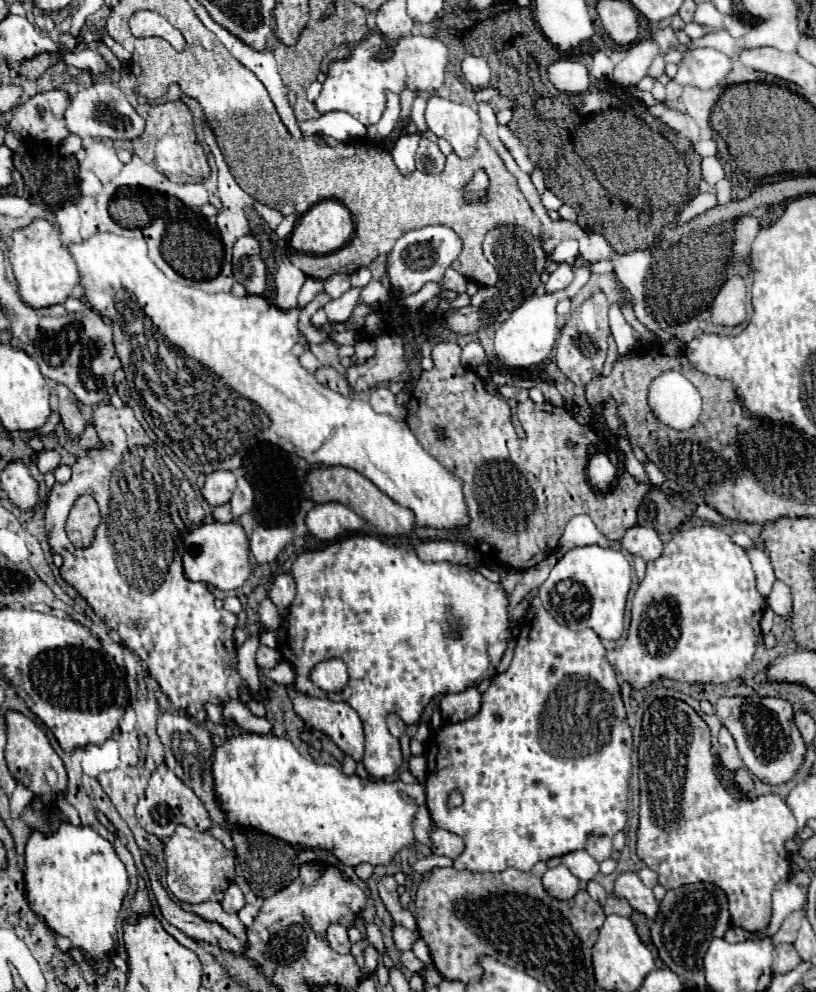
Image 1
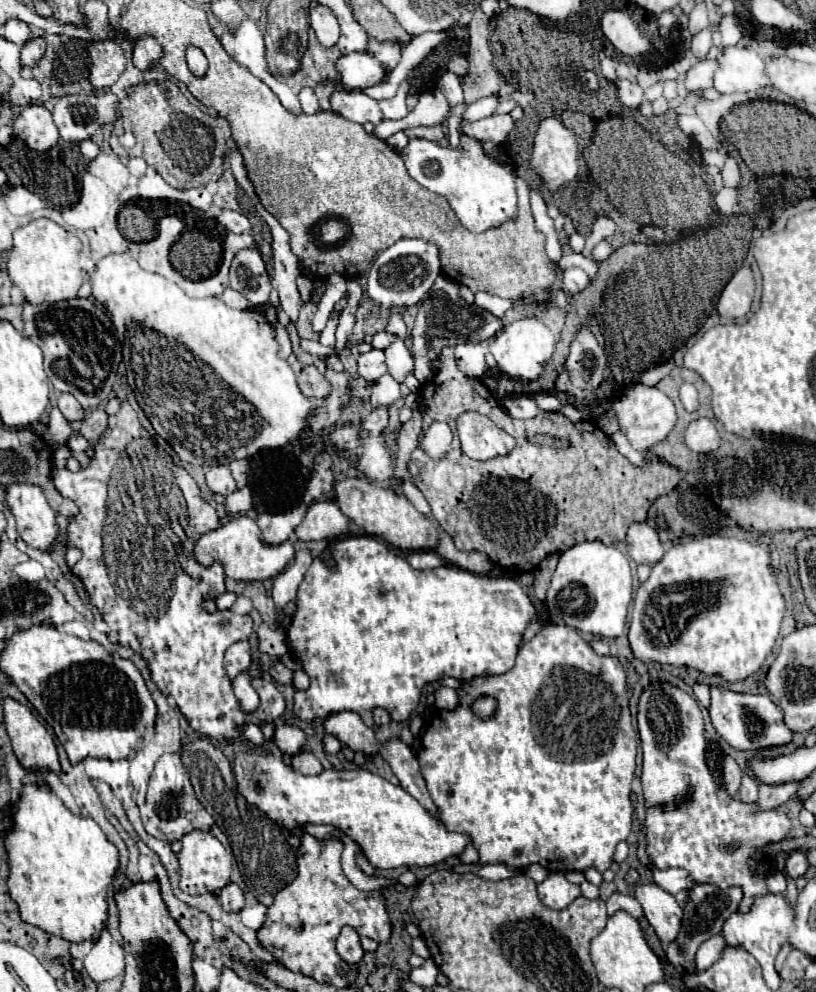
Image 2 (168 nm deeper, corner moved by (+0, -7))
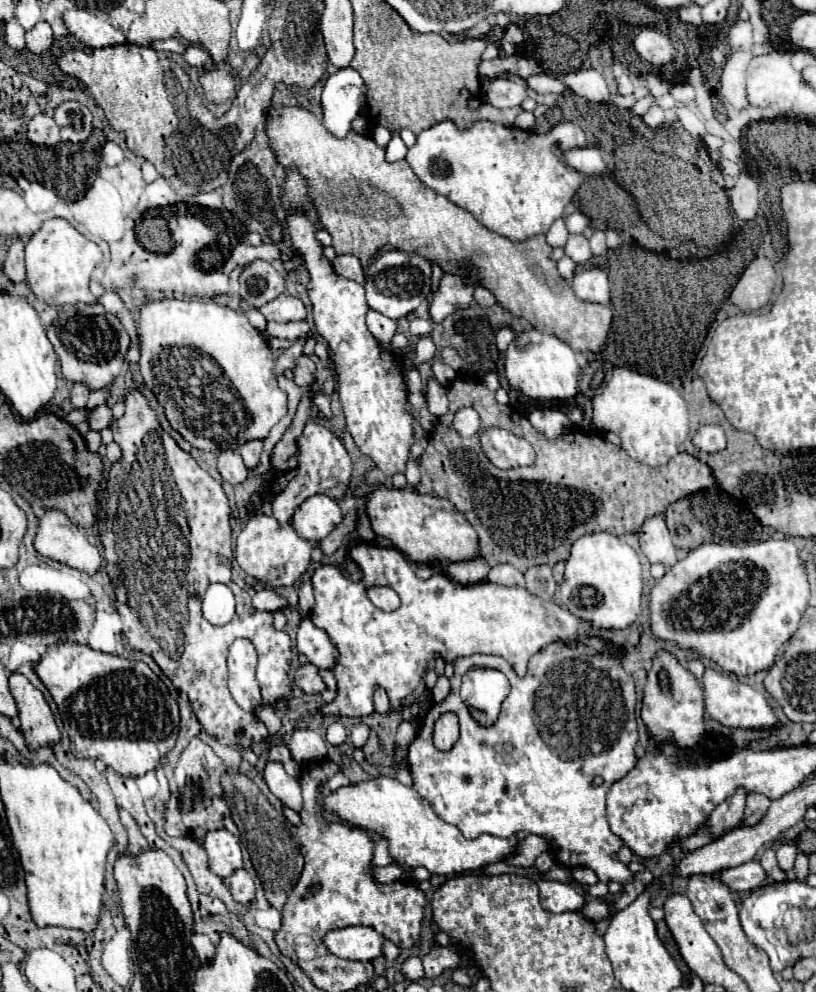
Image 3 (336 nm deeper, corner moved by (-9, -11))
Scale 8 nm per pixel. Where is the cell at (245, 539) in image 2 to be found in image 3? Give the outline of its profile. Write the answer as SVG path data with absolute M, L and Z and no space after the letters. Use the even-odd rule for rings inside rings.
M255 515L249 519L249 523L241 529L241 533L235 539L235 559L239 567L263 581L265 585L271 587L281 587L281 585L293 585L309 567L311 563L311 541L301 539L291 525L279 525L275 523L273 517L267 515Z

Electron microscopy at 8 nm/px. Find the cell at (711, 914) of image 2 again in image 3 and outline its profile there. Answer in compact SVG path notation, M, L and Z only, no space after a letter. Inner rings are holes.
M787 843L781 845L781 847L777 849L777 863L779 863L779 869L783 869L783 871L793 869L795 857L797 857L797 847L795 847L795 845L787 845Z

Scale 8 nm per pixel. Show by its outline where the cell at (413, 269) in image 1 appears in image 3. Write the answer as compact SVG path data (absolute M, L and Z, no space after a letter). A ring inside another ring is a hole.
M387 251L365 269L367 305L389 319L401 319L413 313L431 293L431 261L419 253Z

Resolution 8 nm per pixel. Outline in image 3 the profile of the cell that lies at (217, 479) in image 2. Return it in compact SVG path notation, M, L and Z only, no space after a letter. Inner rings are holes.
M223 451L219 455L219 465L217 465L221 477L231 483L231 485L239 485L247 479L247 469L243 467L243 459L237 451Z

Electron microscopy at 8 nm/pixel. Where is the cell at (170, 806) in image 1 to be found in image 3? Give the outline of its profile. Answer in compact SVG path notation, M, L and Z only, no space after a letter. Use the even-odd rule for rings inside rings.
M197 737L191 739L191 743L183 749L175 765L175 773L171 779L171 797L167 799L163 809L167 835L203 839L209 831L223 827L225 817L229 817L229 807L221 797L223 789L219 785L219 779L223 773L225 773L225 765L213 753L213 749Z

